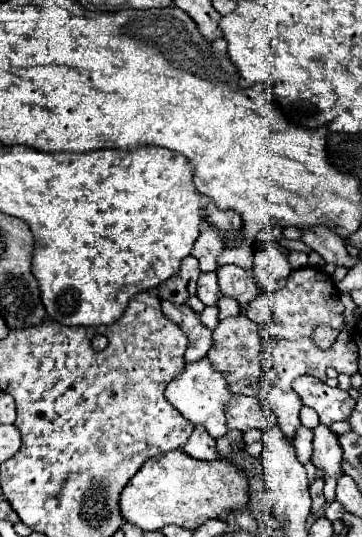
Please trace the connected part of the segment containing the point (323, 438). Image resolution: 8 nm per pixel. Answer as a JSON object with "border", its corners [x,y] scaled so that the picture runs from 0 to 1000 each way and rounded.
{"border":[[[881,788],[870,799],[870,818],[865,818],[865,866],[892,873],[898,885],[936,888],[942,885],[942,829],[931,806],[920,806],[903,791]]]}

